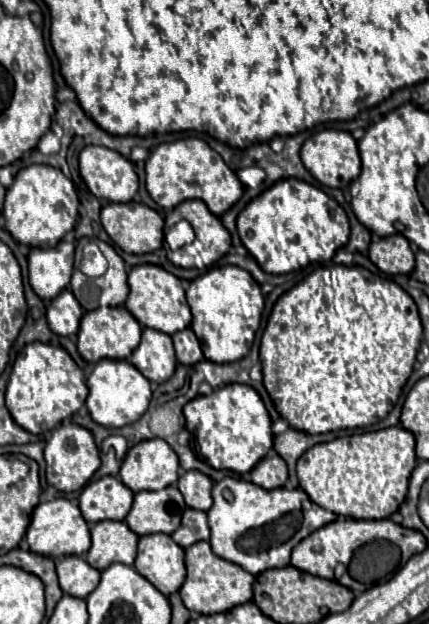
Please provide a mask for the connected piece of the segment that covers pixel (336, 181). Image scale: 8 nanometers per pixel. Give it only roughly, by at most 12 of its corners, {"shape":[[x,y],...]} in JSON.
{"shape":[[324,129],[302,145],[302,163],[328,187],[360,173],[356,139]]}

